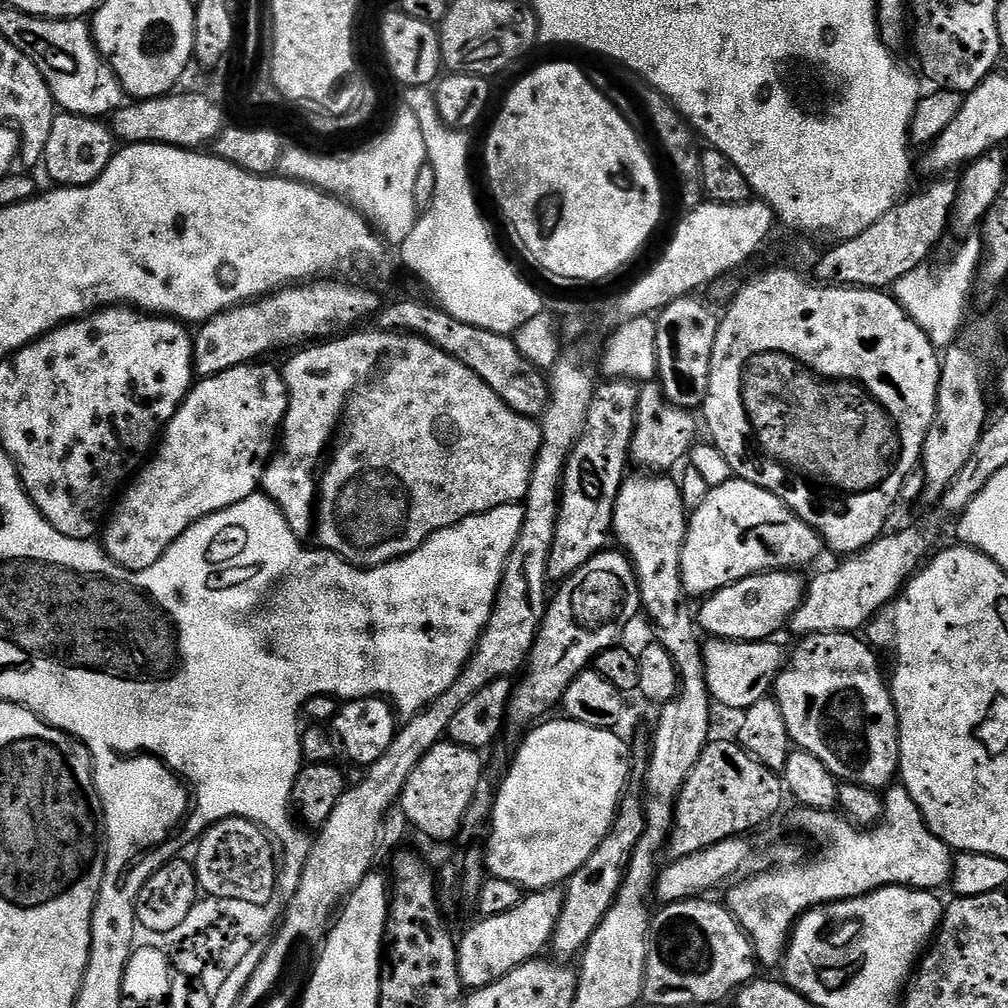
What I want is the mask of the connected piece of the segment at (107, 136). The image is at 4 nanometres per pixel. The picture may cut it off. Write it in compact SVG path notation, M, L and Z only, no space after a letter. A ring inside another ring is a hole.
M61 111L54 118L54 126L50 126L50 142L46 142L42 168L48 171L53 185L81 188L94 183L104 173L117 148L111 127L103 119Z

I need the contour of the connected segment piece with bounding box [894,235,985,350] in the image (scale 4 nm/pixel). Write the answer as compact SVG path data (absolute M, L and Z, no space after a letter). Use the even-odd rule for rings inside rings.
M979 235L972 236L956 253L952 260L940 264L937 268L925 266L915 268L906 274L896 285L894 295L904 307L904 312L930 338L937 350L952 347L957 343L960 327L964 324L964 315L968 312L968 299L978 284L978 273L985 255L984 245Z

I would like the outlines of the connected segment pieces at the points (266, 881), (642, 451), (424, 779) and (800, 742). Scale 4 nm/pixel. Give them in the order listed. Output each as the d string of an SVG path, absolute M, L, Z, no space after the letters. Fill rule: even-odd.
M231 816L228 819L222 819L212 825L204 832L204 844L200 850L200 860L198 860L198 872L204 882L204 886L218 894L220 897L236 896L236 898L246 898L256 904L263 904L272 901L272 884L274 881L273 863L278 859L275 845L271 837L263 828L250 822L248 819Z
M644 382L640 384L640 394L636 403L636 426L634 428L634 438L630 442L630 450L628 451L631 463L637 464L637 469L643 470L648 474L668 474L671 468L679 462L680 459L687 457L691 453L694 445L697 443L696 424L698 428L698 420L696 420L691 411L686 408L674 406L674 402L670 402L666 398L666 394L662 390L659 382Z
M451 742L438 743L424 755L414 766L414 774L410 774L398 801L413 829L432 840L455 841L459 837L467 807L482 777L480 756L475 748Z
M850 632L814 634L799 643L787 657L774 685L774 699L782 706L782 718L786 718L793 745L799 751L814 754L830 774L845 784L887 789L900 770L900 719L889 681L876 665L877 653L859 635Z

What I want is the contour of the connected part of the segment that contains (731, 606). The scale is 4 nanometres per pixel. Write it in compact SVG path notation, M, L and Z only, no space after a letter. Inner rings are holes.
M792 570L782 572L759 572L757 576L747 576L737 584L728 584L722 590L712 593L703 601L704 604L698 608L698 624L709 633L709 637L717 640L770 640L777 634L780 627L787 625L791 621L793 614L798 610L798 606L804 601L806 591L806 580L803 575Z

